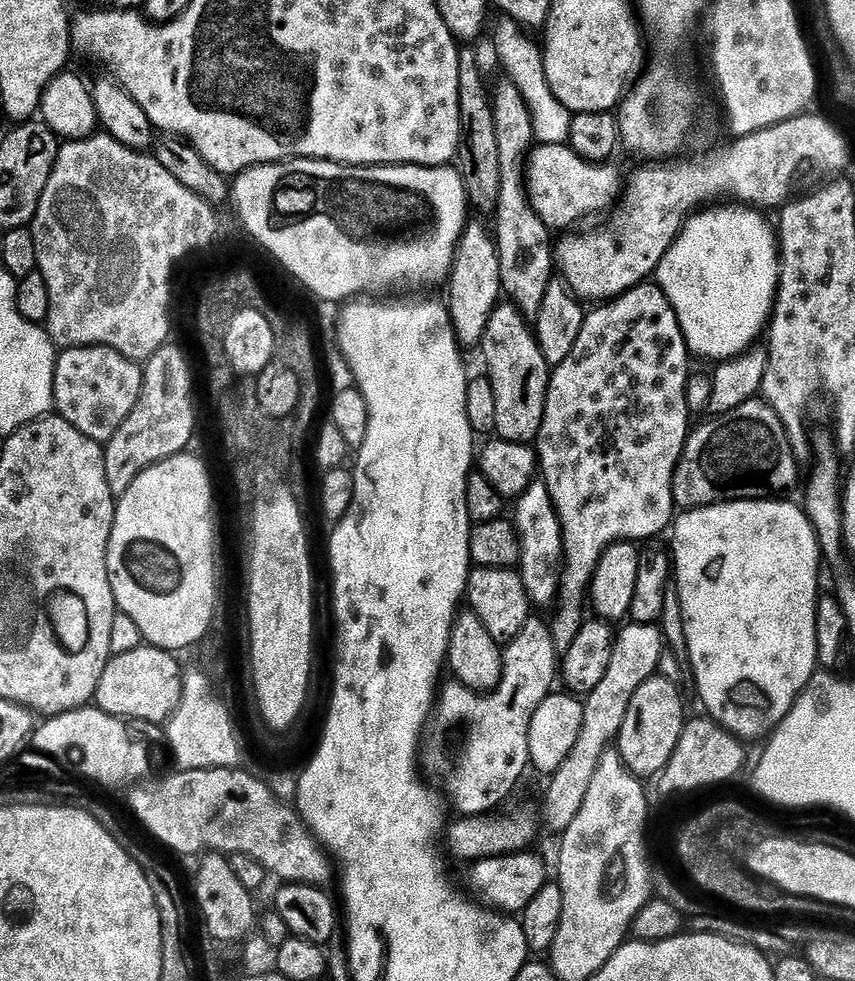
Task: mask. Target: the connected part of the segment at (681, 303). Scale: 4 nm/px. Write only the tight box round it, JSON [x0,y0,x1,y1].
[654,206,780,362]

